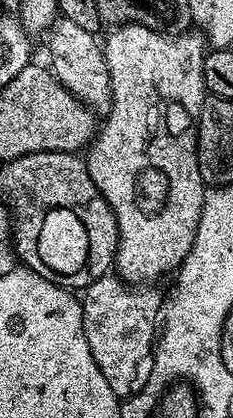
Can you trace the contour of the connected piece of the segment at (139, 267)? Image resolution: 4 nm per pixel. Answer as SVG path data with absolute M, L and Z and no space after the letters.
M127 23L113 28L111 35L104 39L106 64L108 65L108 77L112 81L112 101L110 110L105 116L106 124L101 124L96 138L91 142L85 152L86 168L96 185L96 189L106 198L106 204L112 209L112 213L118 222L118 249L114 252L113 266L119 279L131 285L150 285L153 279L161 275L177 272L182 266L182 261L188 257L188 253L194 244L196 229L200 225L200 213L204 205L204 197L207 188L204 186L198 168L198 114L202 111L202 103L208 98L206 82L202 76L202 62L208 50L208 43L201 34L183 33L180 35L161 35L152 29L144 29L144 25Z

